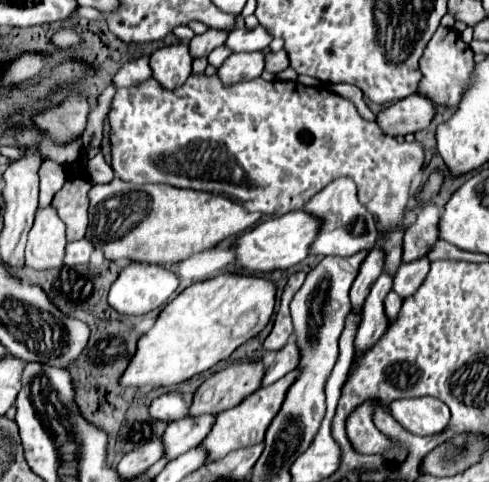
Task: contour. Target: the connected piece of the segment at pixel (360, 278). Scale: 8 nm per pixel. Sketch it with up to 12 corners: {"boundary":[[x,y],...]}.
{"boundary":[[376,248],[362,262],[350,288],[354,314],[362,314],[366,292],[382,274],[382,252]]}

